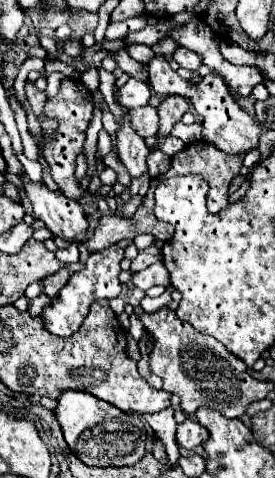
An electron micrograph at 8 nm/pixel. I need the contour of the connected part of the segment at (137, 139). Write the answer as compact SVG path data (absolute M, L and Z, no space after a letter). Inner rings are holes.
M113 86L113 94L115 94L115 102L121 108L121 120L117 122L117 154L119 160L123 162L123 166L127 168L127 172L131 174L131 178L137 178L141 174L147 172L147 154L151 152L151 148L145 146L145 140L135 132L135 128L131 126L131 108L123 106L119 102L119 86Z

